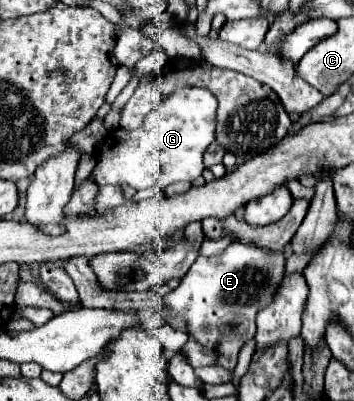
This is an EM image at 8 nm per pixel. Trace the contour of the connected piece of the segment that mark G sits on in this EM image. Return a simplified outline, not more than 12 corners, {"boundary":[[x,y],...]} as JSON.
{"boundary":[[177,89],[97,149],[91,179],[165,194],[203,173],[217,99]]}

